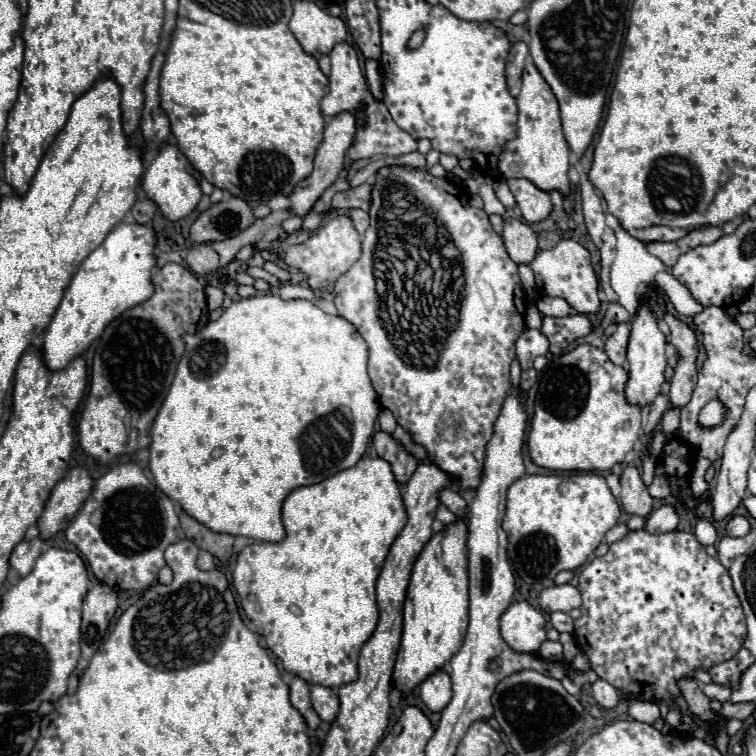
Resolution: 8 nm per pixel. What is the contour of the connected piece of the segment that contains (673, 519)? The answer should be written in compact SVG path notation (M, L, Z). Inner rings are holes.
M664 504L656 510L650 512L650 516L646 518L646 530L650 534L664 534L664 532L672 532L678 526L678 512L674 506Z

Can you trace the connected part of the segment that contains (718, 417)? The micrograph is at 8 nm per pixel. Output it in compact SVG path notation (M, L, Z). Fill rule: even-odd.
M712 400L712 402L708 402L708 404L704 406L704 410L700 412L698 422L700 422L702 426L716 426L716 424L720 424L720 422L724 420L724 412L726 412L726 408L722 406L722 402Z

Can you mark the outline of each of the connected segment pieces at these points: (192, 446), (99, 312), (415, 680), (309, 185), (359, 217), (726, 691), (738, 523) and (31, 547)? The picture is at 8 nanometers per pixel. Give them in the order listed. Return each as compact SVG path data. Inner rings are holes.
M260 294L232 302L218 320L210 320L202 330L198 330L196 334L186 334L182 336L182 340L186 342L186 350L180 358L170 392L150 430L150 470L154 474L156 486L172 500L176 500L192 518L214 532L246 536L264 542L280 542L284 538L284 526L280 518L284 498L298 486L318 484L320 480L326 480L336 472L352 468L366 452L366 446L374 432L374 422L380 412L380 404L366 370L366 342L342 316L326 314L308 300L282 300L276 294Z
M136 222L118 224L106 236L106 240L82 262L46 330L42 352L50 370L66 368L102 334L108 322L118 318L130 306L142 304L152 296L154 286L150 282L150 274L156 266L154 248L156 230L152 226Z
M462 520L446 526L434 534L418 556L408 596L404 602L404 634L398 650L392 686L406 696L422 684L432 672L460 650L464 632L468 628L468 554L466 554L466 524Z
M340 112L336 116L332 116L326 124L326 130L324 130L324 140L322 144L318 146L318 152L316 152L316 158L314 158L314 172L302 180L296 190L292 192L292 206L290 210L298 216L306 216L310 212L310 208L314 206L314 202L322 196L322 192L334 184L338 172L342 170L342 164L344 164L344 156L346 156L346 150L350 148L352 140L354 140L354 134L356 134L356 126L354 126L356 118L352 112Z
M350 210L348 214L354 220L354 226L356 226L356 230L362 236L368 230L368 212L364 212L364 210Z
M706 684L706 686L702 686L702 690L704 690L704 694L710 698L710 700L720 700L720 702L726 702L728 698L730 698L730 688L728 686L716 686L716 684Z
M732 516L726 524L726 532L728 532L728 536L740 538L740 536L746 536L750 532L750 524L744 516Z
M34 538L30 542L22 540L20 544L14 546L14 550L10 554L10 568L14 568L20 578L28 576L28 572L32 570L36 558L40 556L42 548L44 548L44 542L40 538Z

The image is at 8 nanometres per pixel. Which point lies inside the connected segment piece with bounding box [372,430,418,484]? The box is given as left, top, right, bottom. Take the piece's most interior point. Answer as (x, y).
(403, 463)

